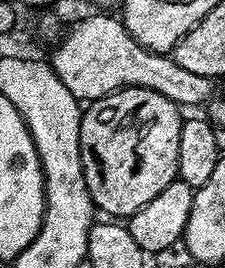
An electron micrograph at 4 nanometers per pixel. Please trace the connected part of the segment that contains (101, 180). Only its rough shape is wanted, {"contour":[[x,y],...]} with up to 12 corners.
{"contour":[[128,86],[81,113],[86,188],[126,220],[177,181],[182,110]]}

